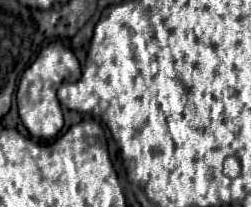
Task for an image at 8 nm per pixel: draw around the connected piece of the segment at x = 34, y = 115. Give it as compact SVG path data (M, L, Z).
M53 42L45 46L37 60L25 70L25 76L21 76L21 84L17 90L17 106L19 106L19 116L25 128L33 138L39 140L53 140L61 128L63 128L63 112L57 100L57 88L63 82L77 82L81 78L81 66L75 58L75 54L63 46L61 42Z

